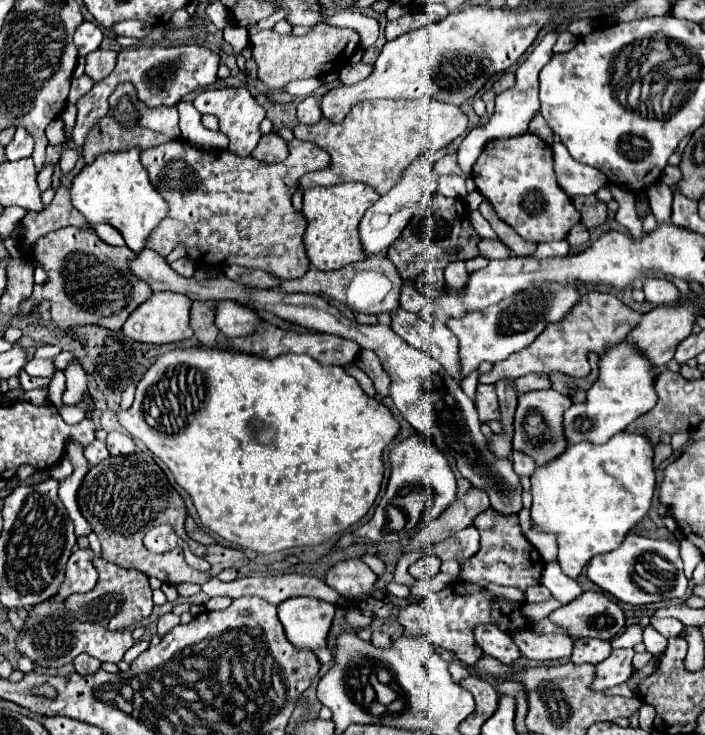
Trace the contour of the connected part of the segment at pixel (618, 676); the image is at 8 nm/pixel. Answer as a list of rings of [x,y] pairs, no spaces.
[[[631,648],[613,650],[609,658],[597,664],[597,678],[593,682],[593,690],[605,690],[625,682],[633,674],[633,666],[631,666],[633,656],[635,652]]]

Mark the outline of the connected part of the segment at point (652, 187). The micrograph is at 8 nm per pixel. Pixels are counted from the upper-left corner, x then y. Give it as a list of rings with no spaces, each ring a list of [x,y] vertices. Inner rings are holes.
[[[655,182],[655,184],[649,184],[645,192],[647,192],[649,206],[651,206],[657,222],[669,222],[671,220],[673,188],[669,188],[665,182]]]

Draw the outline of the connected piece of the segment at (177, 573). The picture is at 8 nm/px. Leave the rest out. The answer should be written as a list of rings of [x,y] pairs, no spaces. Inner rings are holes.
[[[129,454],[119,458],[109,456],[101,464],[93,466],[81,484],[81,492],[77,494],[77,500],[83,516],[87,518],[87,522],[91,524],[93,532],[101,542],[101,558],[105,562],[113,562],[121,568],[135,568],[147,576],[159,578],[165,584],[181,584],[181,582],[203,584],[209,578],[215,578],[225,568],[239,570],[249,562],[243,550],[235,550],[227,546],[201,546],[199,542],[187,536],[185,502],[179,496],[179,492],[167,482],[163,470],[161,470],[161,482],[159,482],[159,466],[149,454]],[[159,524],[171,524],[177,536],[183,538],[195,554],[199,554],[211,564],[211,570],[209,572],[195,570],[183,560],[183,556],[149,552],[143,544],[143,536],[149,528]]]

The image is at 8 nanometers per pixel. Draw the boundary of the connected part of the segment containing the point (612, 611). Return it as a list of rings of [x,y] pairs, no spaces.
[[[583,592],[581,596],[577,596],[575,600],[571,600],[569,604],[557,608],[555,612],[549,614],[549,620],[553,624],[557,624],[559,628],[567,630],[569,636],[573,638],[601,638],[601,640],[611,640],[613,636],[617,636],[623,626],[625,626],[625,616],[623,610],[617,606],[617,602],[613,602],[609,596],[605,596],[603,592]]]

